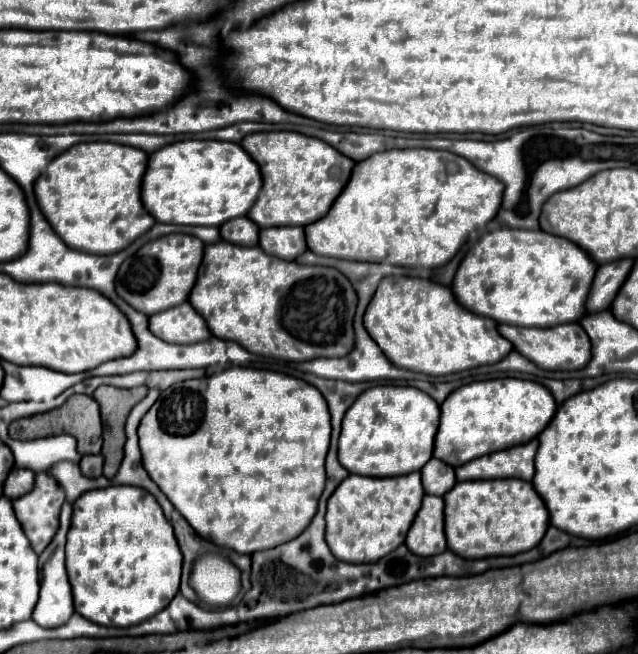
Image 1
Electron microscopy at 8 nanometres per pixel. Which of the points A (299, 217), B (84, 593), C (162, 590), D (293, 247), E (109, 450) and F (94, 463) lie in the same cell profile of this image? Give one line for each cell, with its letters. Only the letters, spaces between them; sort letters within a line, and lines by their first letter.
A
B C
D
E
F

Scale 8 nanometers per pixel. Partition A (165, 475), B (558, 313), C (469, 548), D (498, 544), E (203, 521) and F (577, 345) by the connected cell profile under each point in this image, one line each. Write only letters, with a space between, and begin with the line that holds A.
A E
B
C D
F

